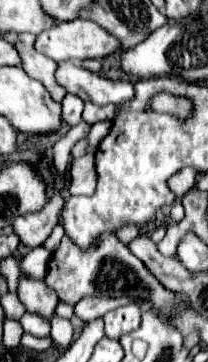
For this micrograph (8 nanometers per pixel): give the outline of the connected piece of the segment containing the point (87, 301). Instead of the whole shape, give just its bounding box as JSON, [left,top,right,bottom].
[74,296,127,320]

